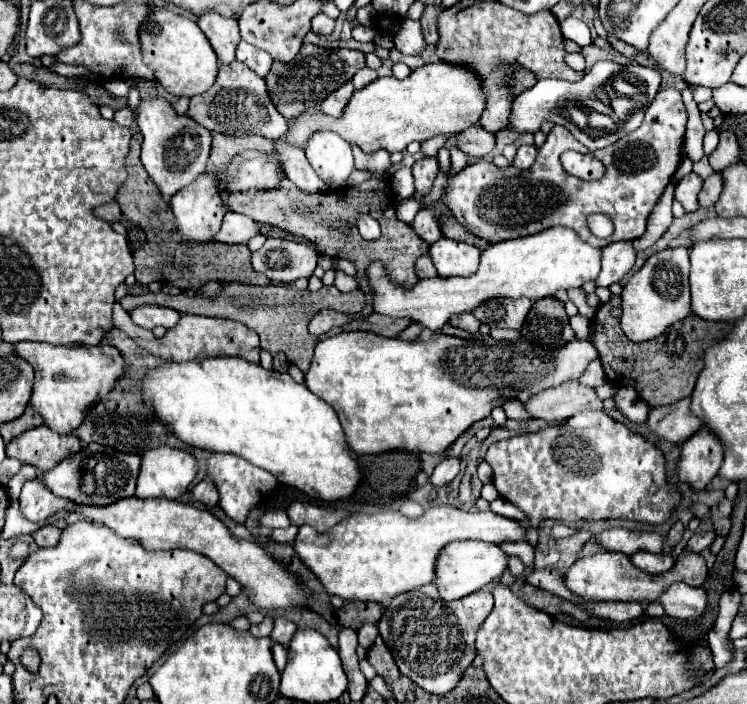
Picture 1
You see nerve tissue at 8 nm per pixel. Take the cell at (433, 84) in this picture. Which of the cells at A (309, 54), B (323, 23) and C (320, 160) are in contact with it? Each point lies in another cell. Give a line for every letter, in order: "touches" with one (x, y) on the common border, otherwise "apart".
A: touches (303, 111)
B: apart
C: touches (328, 130)

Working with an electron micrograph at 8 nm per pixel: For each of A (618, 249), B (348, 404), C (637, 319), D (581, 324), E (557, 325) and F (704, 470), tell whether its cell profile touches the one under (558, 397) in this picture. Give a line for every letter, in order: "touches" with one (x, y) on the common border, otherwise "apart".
A: apart
B: touches (540, 390)
C: apart
D: apart
E: apart
F: apart

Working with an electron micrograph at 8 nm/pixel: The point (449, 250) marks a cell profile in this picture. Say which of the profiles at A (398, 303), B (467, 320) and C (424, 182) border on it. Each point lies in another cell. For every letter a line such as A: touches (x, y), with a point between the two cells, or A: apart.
A: touches (461, 275)
B: apart
C: apart

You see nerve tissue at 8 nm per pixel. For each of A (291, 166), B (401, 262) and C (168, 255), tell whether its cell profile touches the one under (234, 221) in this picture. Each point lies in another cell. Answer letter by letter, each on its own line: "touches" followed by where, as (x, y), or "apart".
A: apart
B: touches (245, 214)
C: touches (230, 243)

